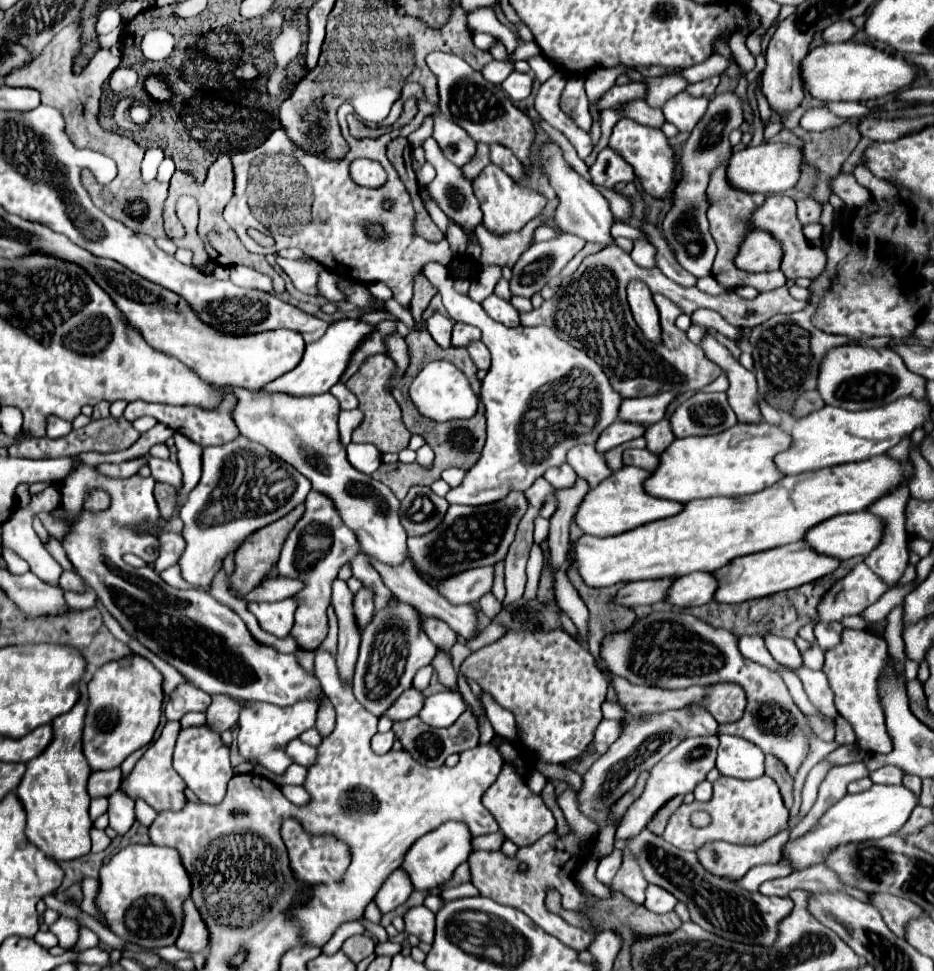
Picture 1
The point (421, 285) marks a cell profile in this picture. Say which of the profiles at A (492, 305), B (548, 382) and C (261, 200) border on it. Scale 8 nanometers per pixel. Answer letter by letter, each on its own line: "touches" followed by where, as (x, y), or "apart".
A: apart
B: touches (430, 283)
C: touches (413, 286)

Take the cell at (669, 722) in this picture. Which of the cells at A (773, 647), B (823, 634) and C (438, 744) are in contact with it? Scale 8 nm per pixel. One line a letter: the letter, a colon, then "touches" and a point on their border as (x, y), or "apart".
A: apart
B: apart
C: apart

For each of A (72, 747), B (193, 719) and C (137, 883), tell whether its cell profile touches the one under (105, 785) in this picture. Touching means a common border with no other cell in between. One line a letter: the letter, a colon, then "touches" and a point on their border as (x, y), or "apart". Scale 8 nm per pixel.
A: touches (86, 785)
B: apart
C: apart

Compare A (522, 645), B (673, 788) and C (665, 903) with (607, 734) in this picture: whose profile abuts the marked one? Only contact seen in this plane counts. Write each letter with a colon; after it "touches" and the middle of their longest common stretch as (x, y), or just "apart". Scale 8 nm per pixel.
A: touches (593, 732)
B: apart
C: apart

